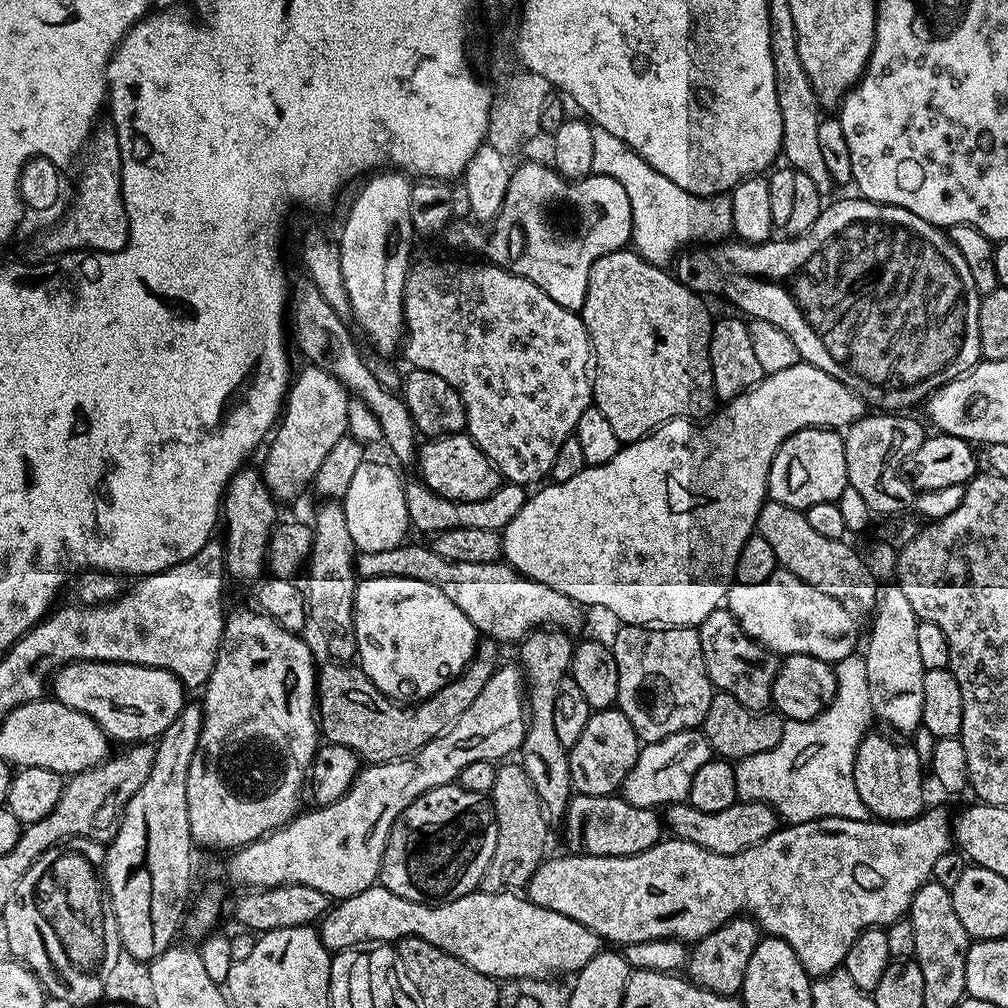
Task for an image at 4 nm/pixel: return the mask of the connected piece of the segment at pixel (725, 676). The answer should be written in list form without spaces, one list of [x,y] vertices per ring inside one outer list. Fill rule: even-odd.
[[[727,606],[718,607],[710,613],[698,625],[698,631],[702,642],[702,658],[706,662],[706,674],[713,689],[738,698],[738,702],[742,702],[746,710],[769,711],[773,707],[774,678],[780,669],[777,653],[764,648],[757,640],[752,640]]]

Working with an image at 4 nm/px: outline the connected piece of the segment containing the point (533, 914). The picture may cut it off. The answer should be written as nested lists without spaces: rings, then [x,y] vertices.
[[[379,882],[373,884],[371,888],[362,890],[362,894],[354,894],[329,907],[319,921],[318,931],[320,941],[332,954],[343,952],[345,948],[391,945],[393,942],[406,939],[407,936],[417,936],[422,938],[422,942],[438,946],[438,950],[448,952],[454,958],[466,962],[466,966],[470,966],[478,974],[486,974],[497,982],[544,980],[547,976],[560,976],[563,972],[575,974],[582,966],[586,966],[586,962],[590,962],[590,958],[594,958],[594,954],[602,950],[601,937],[586,926],[582,926],[582,922],[574,922],[574,918],[566,914],[546,910],[524,894],[515,892],[490,894],[477,890],[457,900],[450,900],[447,904],[423,904],[398,898],[398,894],[386,890]]]

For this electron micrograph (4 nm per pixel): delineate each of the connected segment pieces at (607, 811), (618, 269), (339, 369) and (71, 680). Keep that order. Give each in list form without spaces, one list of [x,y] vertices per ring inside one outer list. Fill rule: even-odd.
[[[573,795],[568,802],[564,840],[571,851],[585,856],[633,856],[659,844],[666,832],[661,813],[654,808],[643,808],[626,802],[623,795]]]
[[[635,250],[611,252],[590,266],[590,282],[586,286],[586,298],[579,314],[584,319],[592,343],[592,402],[598,410],[602,410],[602,414],[606,414],[621,445],[641,440],[667,420],[713,415],[718,404],[710,366],[714,316],[708,313],[707,306],[700,300],[703,299],[676,279],[671,271],[659,264],[646,262]]]
[[[302,278],[297,284],[291,285],[290,328],[291,331],[292,328],[296,331],[296,344],[300,347],[301,354],[308,359],[305,361],[311,367],[321,368],[334,374],[334,378],[338,378],[338,382],[342,382],[355,399],[366,402],[366,406],[370,406],[370,410],[374,410],[374,414],[378,418],[378,426],[382,428],[384,435],[383,443],[388,444],[389,450],[392,451],[393,458],[391,457],[391,459],[397,465],[408,464],[411,460],[413,463],[412,436],[414,437],[414,429],[410,410],[404,405],[403,399],[399,395],[385,389],[383,384],[378,382],[374,374],[370,372],[369,366],[365,363],[365,354],[360,353],[356,346],[356,340],[352,337],[353,329],[351,327],[348,329],[346,325],[348,325],[346,320],[334,312],[333,307],[326,302],[325,298],[322,298],[322,294],[318,292],[310,279]]]
[[[75,660],[73,664],[66,664],[59,668],[50,681],[50,692],[55,700],[62,702],[66,706],[70,706],[74,710],[78,710],[82,714],[86,714],[90,718],[94,718],[94,722],[98,722],[98,726],[113,741],[128,740],[124,742],[152,742],[164,733],[166,726],[170,726],[170,722],[174,722],[174,718],[178,718],[178,714],[183,710],[186,703],[186,689],[176,675],[170,670],[162,670],[161,668],[151,668],[150,666],[142,666],[141,664],[119,664],[118,662],[102,662],[101,660]]]

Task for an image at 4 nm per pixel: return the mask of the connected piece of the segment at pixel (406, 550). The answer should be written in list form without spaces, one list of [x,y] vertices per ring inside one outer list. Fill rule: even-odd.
[[[405,542],[395,546],[392,550],[375,551],[374,553],[361,552],[356,557],[356,574],[360,580],[369,580],[370,578],[414,578],[420,582],[430,582],[442,590],[466,618],[476,628],[477,633],[484,632],[489,641],[501,642],[500,640],[513,640],[519,642],[524,639],[528,633],[536,628],[551,626],[561,629],[569,634],[576,634],[583,622],[584,616],[581,605],[572,600],[566,594],[554,590],[537,580],[529,580],[528,577],[519,575],[515,570],[508,567],[507,563],[497,562],[495,564],[475,564],[474,562],[450,562],[438,554],[435,547],[424,544],[411,544]]]

